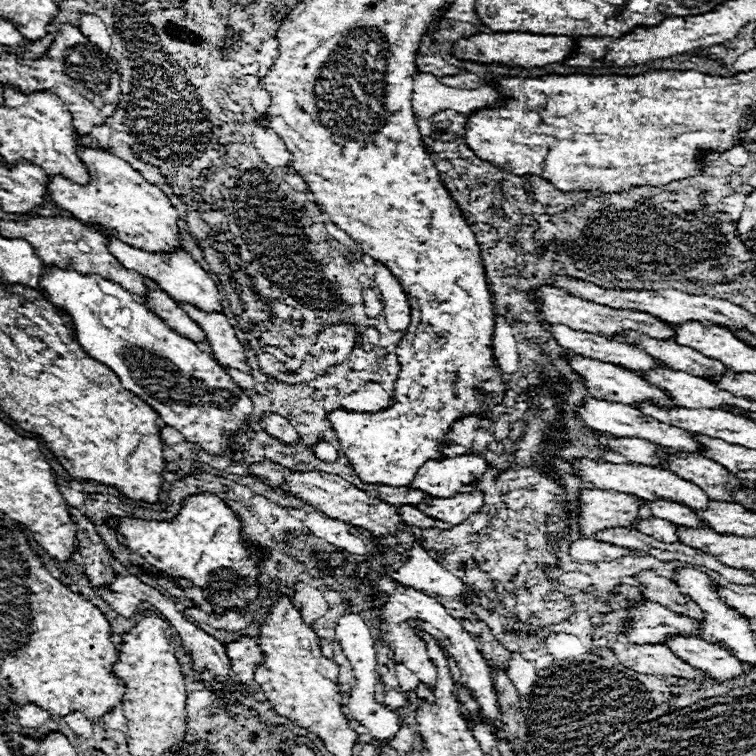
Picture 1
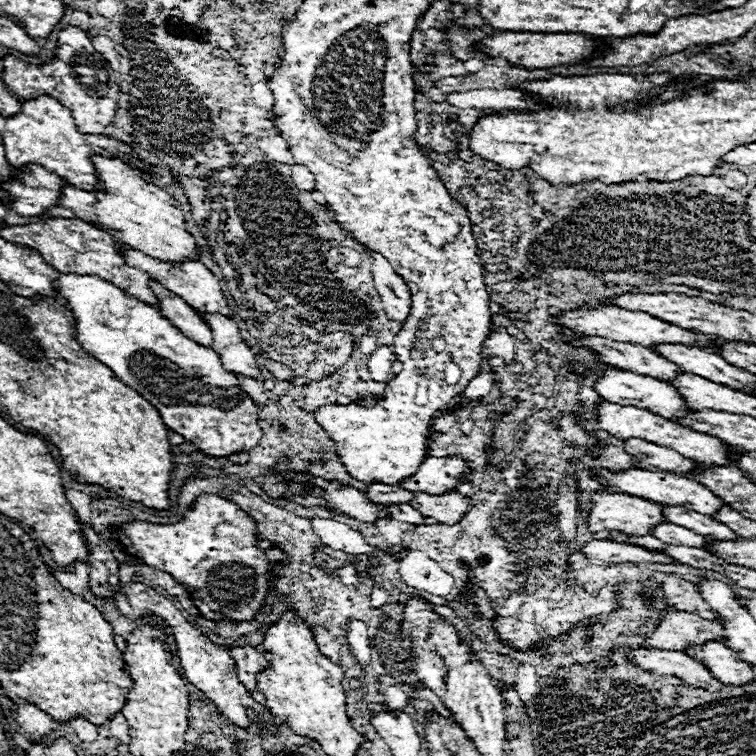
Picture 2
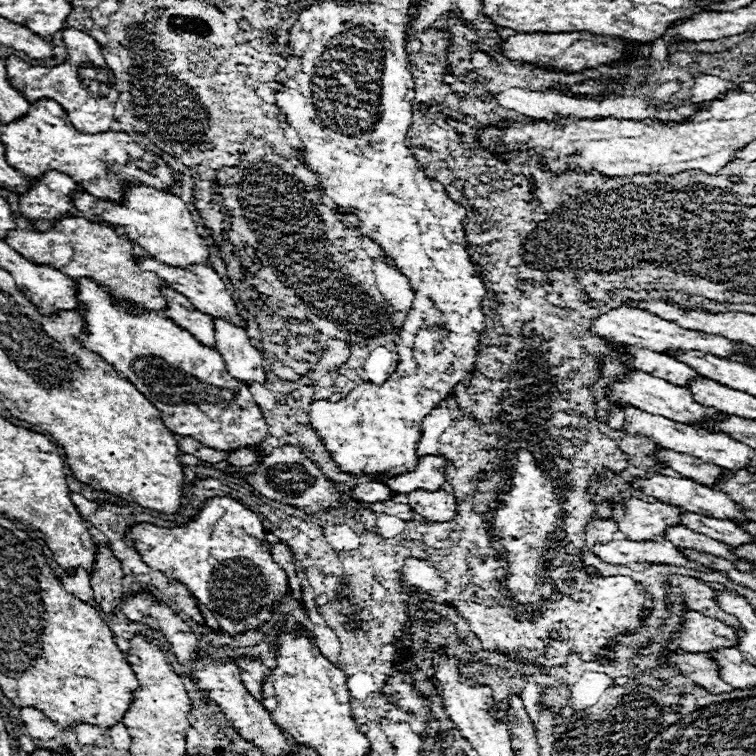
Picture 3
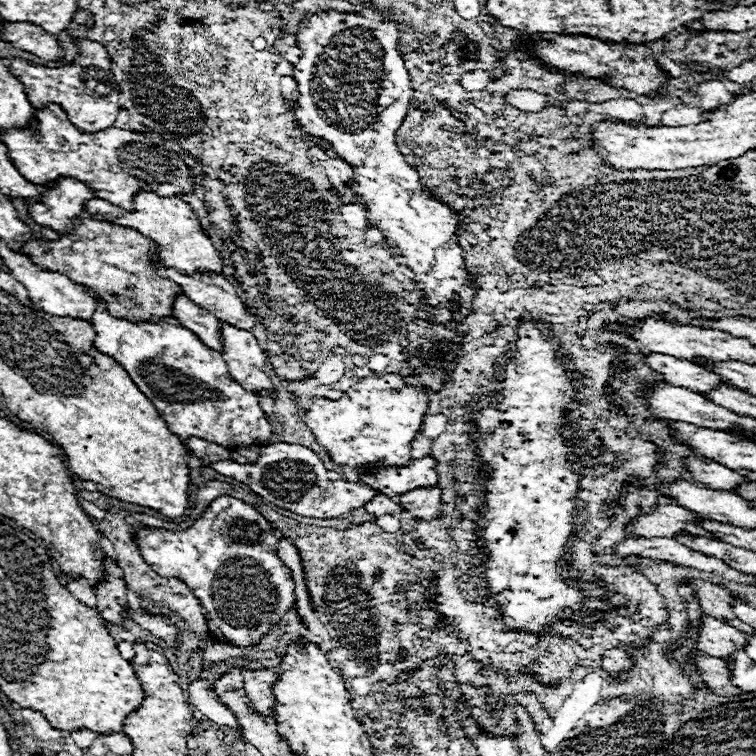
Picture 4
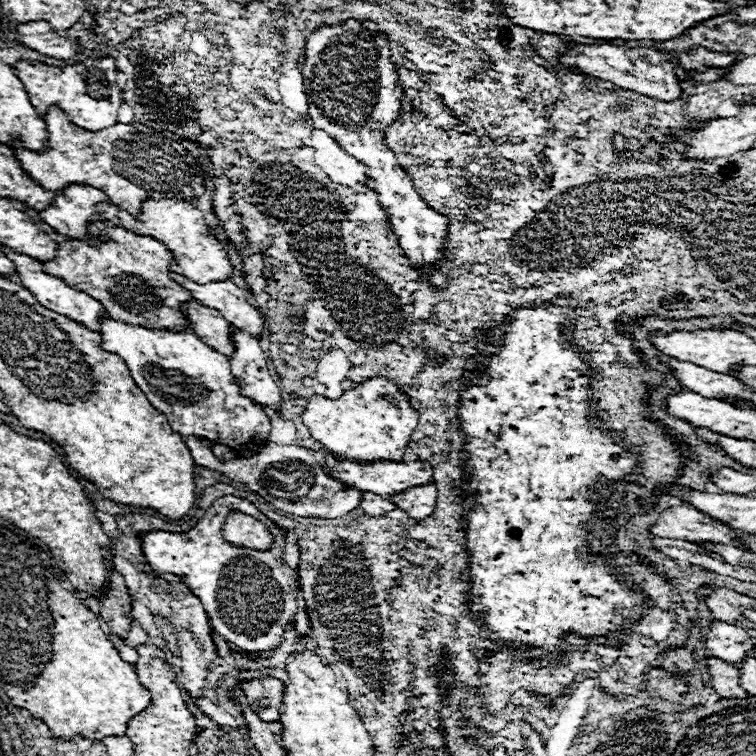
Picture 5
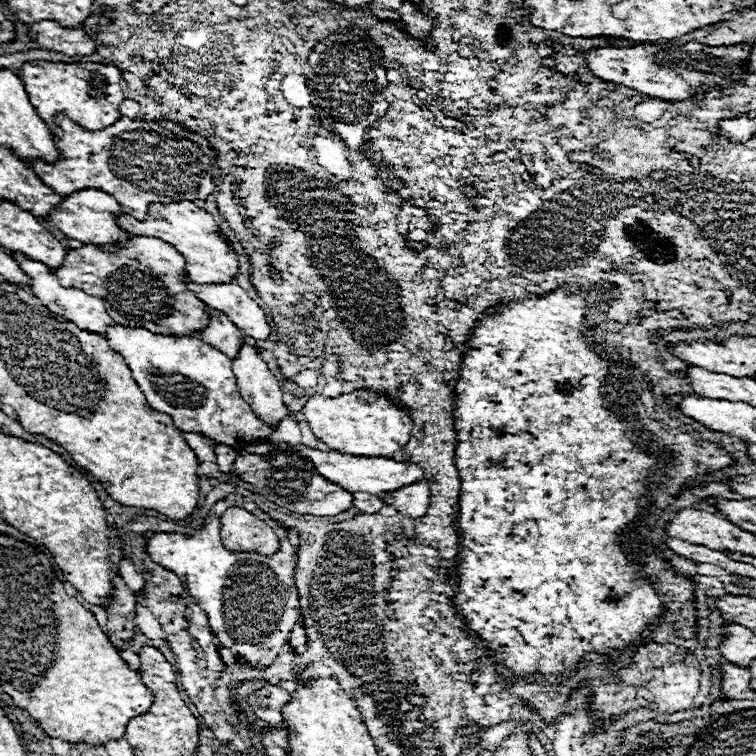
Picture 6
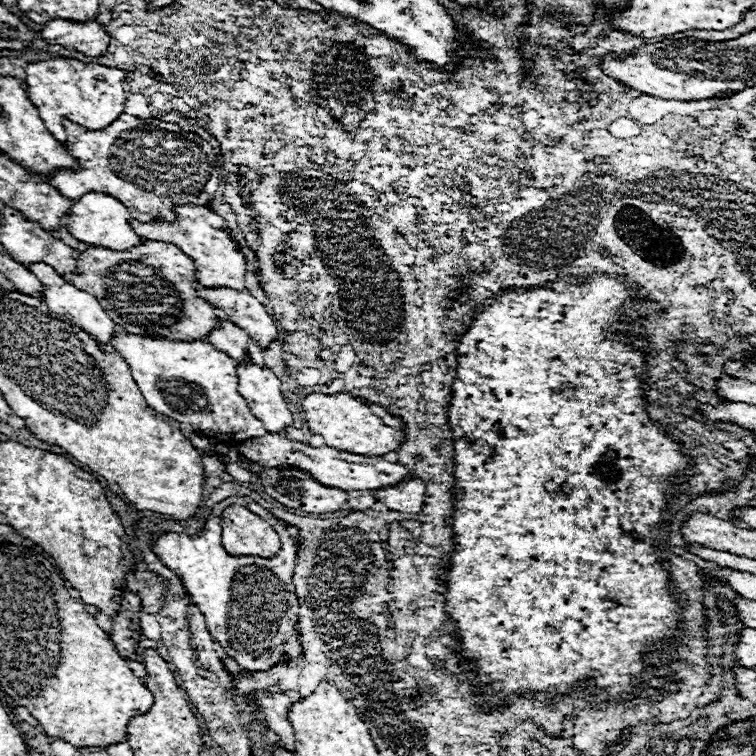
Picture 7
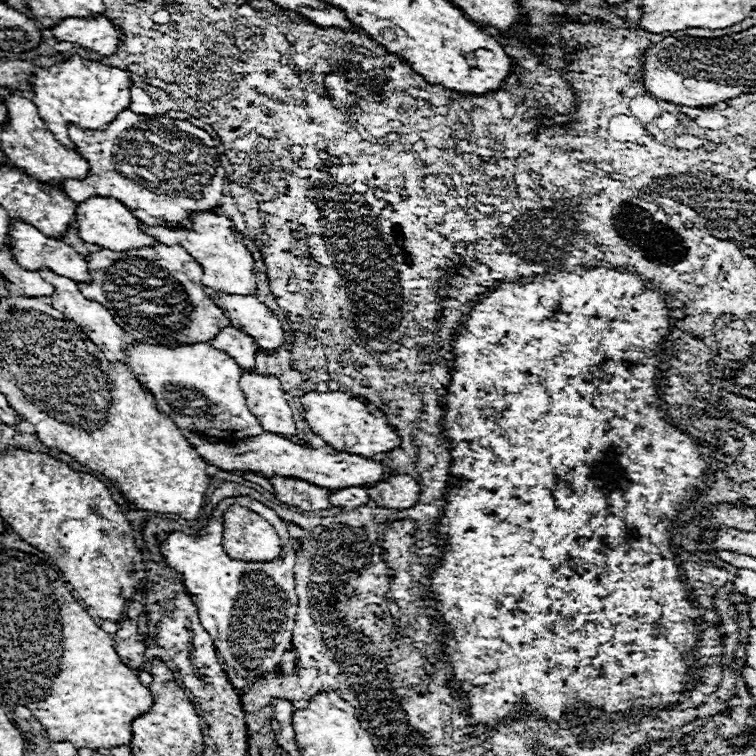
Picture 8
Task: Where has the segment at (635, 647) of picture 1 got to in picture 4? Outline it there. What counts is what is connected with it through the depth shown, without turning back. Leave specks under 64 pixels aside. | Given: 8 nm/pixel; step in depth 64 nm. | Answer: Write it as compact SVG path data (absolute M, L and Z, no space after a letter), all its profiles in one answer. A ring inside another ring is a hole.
M698 656L698 658L694 658L694 664L700 670L702 680L714 694L718 694L718 696L740 696L742 694L742 690L732 684L730 668L722 658Z

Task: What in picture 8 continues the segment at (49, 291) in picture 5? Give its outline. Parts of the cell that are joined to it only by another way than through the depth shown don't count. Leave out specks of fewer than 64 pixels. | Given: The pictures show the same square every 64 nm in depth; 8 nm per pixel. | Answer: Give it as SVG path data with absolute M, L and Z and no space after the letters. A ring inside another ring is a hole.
M48 268L40 270L40 276L42 276L44 280L48 280L50 284L54 284L54 288L56 288L56 294L52 296L52 302L50 302L50 304L52 304L56 310L60 310L68 320L74 320L74 322L86 332L86 336L88 336L88 338L90 338L90 340L106 354L108 360L112 360L112 362L114 362L114 360L120 360L120 362L126 364L124 348L128 348L128 344L132 344L134 338L128 336L128 332L124 332L124 330L114 322L112 314L110 314L102 304L84 298L84 294L80 292L78 284L76 284L72 278L58 276L58 274L50 272Z

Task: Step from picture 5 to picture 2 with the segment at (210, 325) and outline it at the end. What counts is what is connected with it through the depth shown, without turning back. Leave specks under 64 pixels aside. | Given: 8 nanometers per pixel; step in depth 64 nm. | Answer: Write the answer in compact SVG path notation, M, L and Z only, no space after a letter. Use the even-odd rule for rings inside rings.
M154 280L150 282L150 288L156 296L160 296L160 314L164 318L172 320L172 324L176 324L176 328L180 328L180 332L184 332L184 336L188 336L190 340L212 346L212 330L208 328L208 324L204 324L204 320L200 320L200 314L192 306L188 306L184 300L180 300L180 296L168 292L168 288Z

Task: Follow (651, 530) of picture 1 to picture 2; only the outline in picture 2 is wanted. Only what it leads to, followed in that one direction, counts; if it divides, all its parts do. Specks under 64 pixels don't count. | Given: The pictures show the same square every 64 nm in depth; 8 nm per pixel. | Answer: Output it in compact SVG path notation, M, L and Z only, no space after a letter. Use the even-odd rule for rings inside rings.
M662 522L660 526L656 526L654 536L658 540L664 540L664 544L688 544L690 548L704 548L706 540L700 534L694 534L688 528L670 524L670 522Z

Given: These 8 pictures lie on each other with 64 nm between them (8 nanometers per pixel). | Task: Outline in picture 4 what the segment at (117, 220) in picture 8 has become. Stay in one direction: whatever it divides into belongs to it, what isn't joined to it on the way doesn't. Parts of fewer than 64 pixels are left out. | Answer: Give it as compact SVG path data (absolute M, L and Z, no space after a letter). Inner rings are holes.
M62 178L54 188L42 190L42 202L28 202L32 218L56 232L68 232L76 216L84 216L84 204L88 198L96 198L96 192L78 180Z

